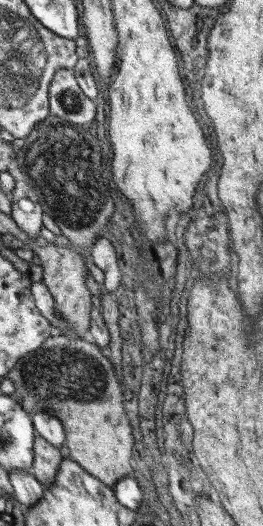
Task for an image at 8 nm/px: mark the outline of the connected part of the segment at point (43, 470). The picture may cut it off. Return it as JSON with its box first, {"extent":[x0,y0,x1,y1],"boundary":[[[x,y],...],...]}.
{"extent":[30,435,61,486],"boundary":[[[35,435],[30,473],[42,486],[53,485],[54,475],[61,460],[58,449],[52,448],[41,436]]]}

